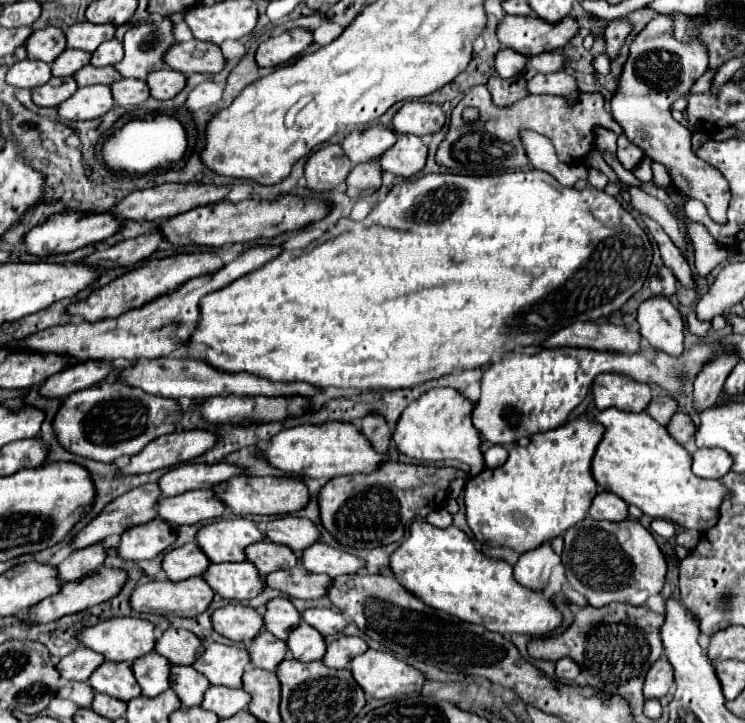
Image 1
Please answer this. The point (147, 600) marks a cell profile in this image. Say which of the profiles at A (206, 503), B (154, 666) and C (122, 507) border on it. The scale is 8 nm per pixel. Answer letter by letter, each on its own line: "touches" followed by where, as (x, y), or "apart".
A: apart
B: apart
C: apart

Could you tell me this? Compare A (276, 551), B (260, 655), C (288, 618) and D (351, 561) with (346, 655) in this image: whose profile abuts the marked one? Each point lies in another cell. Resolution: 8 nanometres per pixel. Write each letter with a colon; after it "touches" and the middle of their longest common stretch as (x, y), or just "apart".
A: apart
B: apart
C: apart
D: apart

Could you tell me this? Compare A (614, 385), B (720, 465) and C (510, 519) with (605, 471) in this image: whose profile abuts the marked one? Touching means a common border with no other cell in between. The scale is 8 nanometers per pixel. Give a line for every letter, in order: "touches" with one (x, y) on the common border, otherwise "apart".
A: touches (619, 410)
B: touches (700, 476)
C: touches (596, 448)

